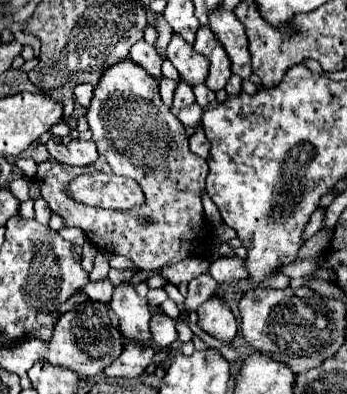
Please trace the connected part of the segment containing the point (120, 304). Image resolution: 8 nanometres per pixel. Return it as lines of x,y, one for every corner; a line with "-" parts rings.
122,281
118,287
114,287
110,307
120,317
122,335
138,339
140,343
150,343
148,319
152,317
152,313
146,305
146,299
140,297
128,281

